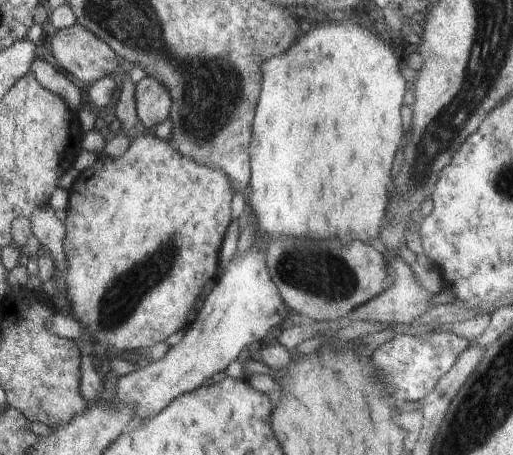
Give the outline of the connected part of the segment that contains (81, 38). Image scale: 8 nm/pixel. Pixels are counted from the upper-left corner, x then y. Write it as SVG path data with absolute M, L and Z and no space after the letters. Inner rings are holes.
M76 23L65 30L58 30L50 43L51 60L64 67L82 83L94 83L114 74L117 66L115 51L89 29Z

